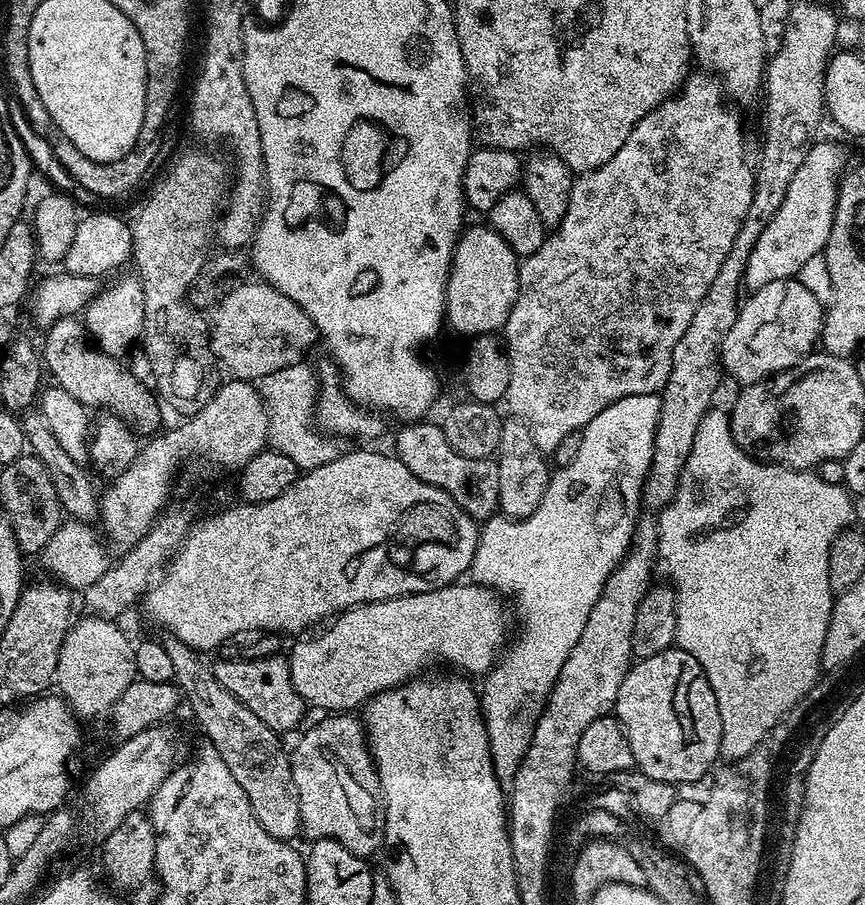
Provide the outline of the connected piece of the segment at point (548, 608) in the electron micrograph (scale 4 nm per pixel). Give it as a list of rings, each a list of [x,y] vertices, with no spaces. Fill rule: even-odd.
[[[651,392],[650,394],[627,396],[610,406],[606,406],[606,410],[602,410],[596,415],[580,432],[580,445],[574,462],[570,462],[565,468],[556,468],[549,475],[548,489],[542,498],[542,502],[538,502],[538,510],[534,510],[534,514],[530,514],[525,520],[510,520],[503,514],[497,514],[479,525],[480,537],[472,559],[471,579],[475,583],[483,584],[485,588],[491,588],[497,594],[503,594],[505,597],[512,596],[513,602],[516,603],[516,616],[520,619],[520,637],[513,644],[511,641],[503,649],[502,655],[483,677],[484,692],[482,688],[479,693],[480,711],[484,713],[484,724],[488,727],[490,758],[496,776],[511,776],[514,778],[514,774],[518,774],[518,766],[522,766],[522,758],[526,758],[526,750],[532,741],[534,712],[531,712],[528,707],[535,700],[537,702],[543,701],[551,692],[560,673],[562,662],[566,662],[566,658],[570,658],[570,650],[574,650],[574,642],[578,642],[582,629],[586,627],[586,618],[590,618],[590,610],[594,610],[594,602],[598,602],[598,594],[602,594],[602,586],[606,582],[606,578],[619,566],[620,559],[628,553],[628,547],[632,544],[632,536],[636,532],[636,521],[642,512],[644,478],[648,475],[648,467],[652,464],[652,447],[654,446],[654,434],[656,433],[656,423],[660,413],[660,402],[661,397],[657,393]]]

